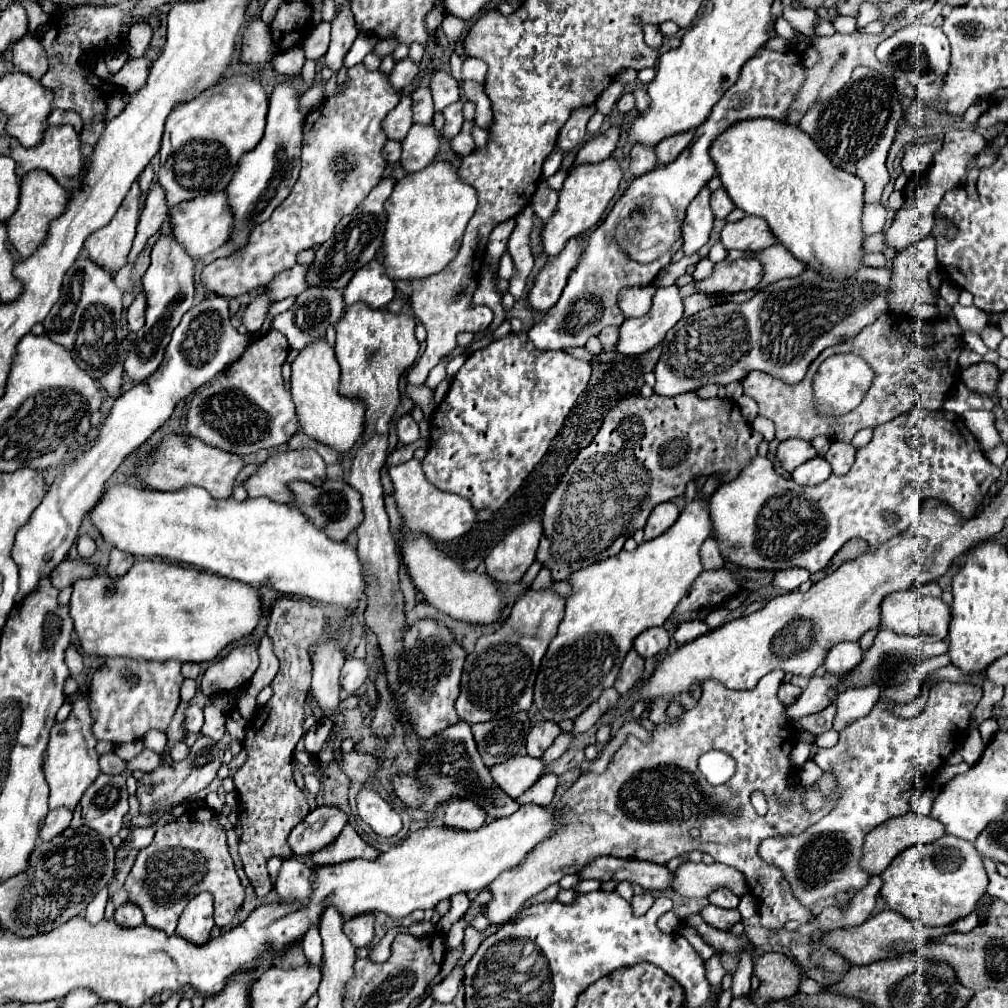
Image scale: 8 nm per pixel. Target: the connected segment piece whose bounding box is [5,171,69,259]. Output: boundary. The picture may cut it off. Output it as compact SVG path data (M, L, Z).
M29 171L21 179L21 193L19 193L19 207L17 211L5 221L9 229L9 243L17 255L17 259L27 259L45 239L49 223L65 211L69 193L47 175L47 171Z

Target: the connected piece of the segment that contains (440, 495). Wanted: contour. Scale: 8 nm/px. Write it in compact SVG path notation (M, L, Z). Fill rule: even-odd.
M417 459L391 467L389 475L395 489L393 497L395 497L397 511L411 533L425 533L433 541L451 541L451 539L457 539L459 535L465 535L471 529L471 525L475 525L477 511L471 507L471 503L467 503L467 499L455 493L435 491L435 487L427 483L421 471L421 463Z

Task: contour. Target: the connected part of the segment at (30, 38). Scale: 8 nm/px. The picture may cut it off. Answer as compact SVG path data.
M29 33L27 37L23 37L19 43L13 45L11 51L11 61L15 65L17 71L33 77L33 79L41 79L47 73L47 53L43 49L43 45L39 43L39 39Z

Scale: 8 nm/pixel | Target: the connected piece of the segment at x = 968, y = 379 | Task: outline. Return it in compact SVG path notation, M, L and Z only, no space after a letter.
M985 361L977 363L977 365L971 365L967 369L961 371L961 381L975 393L981 393L981 395L993 395L995 393L995 387L997 387L997 381L999 381L999 369L995 365L989 365Z

